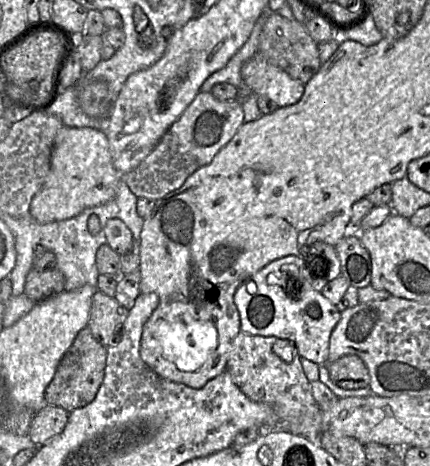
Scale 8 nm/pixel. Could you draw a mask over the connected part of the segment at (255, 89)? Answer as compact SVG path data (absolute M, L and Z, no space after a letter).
M258 52L243 64L241 77L252 90L252 94L266 96L278 107L298 103L305 89L305 84L270 64Z

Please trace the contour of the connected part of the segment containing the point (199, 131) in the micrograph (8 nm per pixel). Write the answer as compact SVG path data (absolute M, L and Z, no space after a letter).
M200 91L150 154L121 178L137 198L157 200L179 189L191 174L208 165L243 123L243 106L237 99L222 101L212 92Z

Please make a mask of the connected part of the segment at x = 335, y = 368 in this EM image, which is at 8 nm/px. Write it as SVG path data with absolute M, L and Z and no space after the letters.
M349 354L327 363L330 378L346 390L370 386L370 373L364 361L357 355Z

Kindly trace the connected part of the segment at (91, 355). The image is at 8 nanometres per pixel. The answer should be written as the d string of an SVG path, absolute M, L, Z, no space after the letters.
M88 326L84 327L62 357L52 381L46 388L47 403L71 412L92 402L104 380L106 359L107 347L94 338Z

